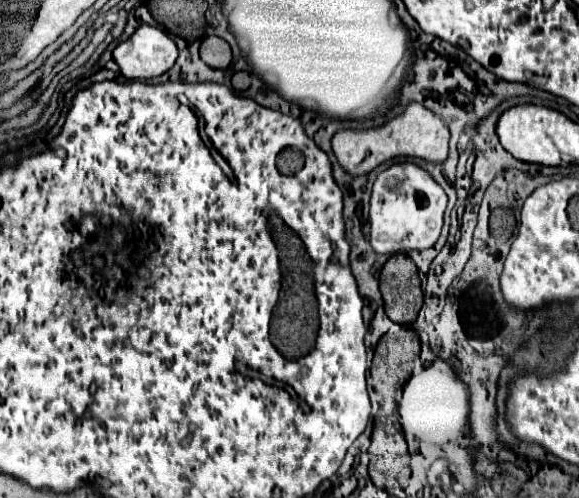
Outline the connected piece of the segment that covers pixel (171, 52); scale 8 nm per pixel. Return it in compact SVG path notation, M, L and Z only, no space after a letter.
M141 24L133 36L113 50L121 74L129 80L149 80L165 74L177 60L175 42L159 28Z

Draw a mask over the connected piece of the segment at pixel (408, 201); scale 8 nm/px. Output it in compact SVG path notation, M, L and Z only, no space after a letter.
M405 162L393 164L381 172L373 184L369 210L369 242L377 254L393 256L407 250L427 250L435 246L447 208L447 194L443 188L419 166Z

